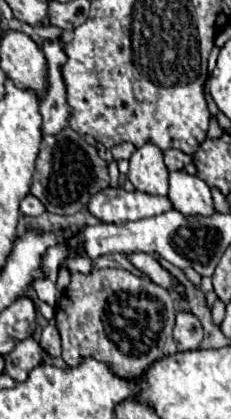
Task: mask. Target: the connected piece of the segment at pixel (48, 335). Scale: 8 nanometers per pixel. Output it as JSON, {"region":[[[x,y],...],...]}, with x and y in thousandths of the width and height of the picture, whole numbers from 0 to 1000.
{"region":[[[208,771],[182,790],[173,823],[216,842],[216,847],[260,847],[260,795],[242,785],[242,771]]]}

